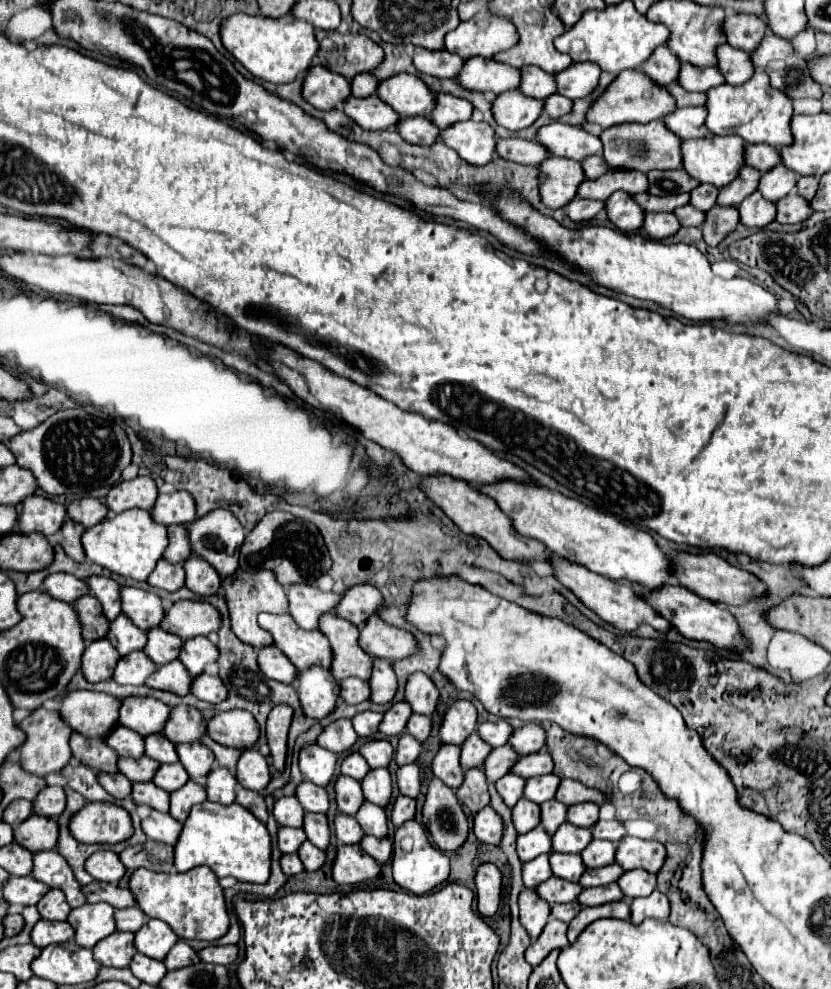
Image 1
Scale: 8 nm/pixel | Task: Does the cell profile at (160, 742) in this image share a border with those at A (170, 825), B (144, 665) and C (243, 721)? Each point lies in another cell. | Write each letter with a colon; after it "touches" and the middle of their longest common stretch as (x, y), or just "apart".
A: apart
B: apart
C: apart

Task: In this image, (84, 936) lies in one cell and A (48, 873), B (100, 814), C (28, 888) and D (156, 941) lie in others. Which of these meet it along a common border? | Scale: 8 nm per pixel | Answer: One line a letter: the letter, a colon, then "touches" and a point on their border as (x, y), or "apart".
A: touches (79, 905)
B: apart
C: apart
D: apart

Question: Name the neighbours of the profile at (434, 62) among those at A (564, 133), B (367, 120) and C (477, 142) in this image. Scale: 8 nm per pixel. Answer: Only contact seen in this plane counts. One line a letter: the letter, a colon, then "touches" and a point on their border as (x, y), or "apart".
A: apart
B: apart
C: apart

